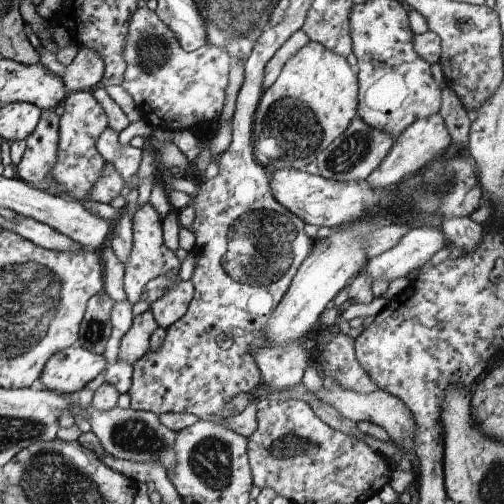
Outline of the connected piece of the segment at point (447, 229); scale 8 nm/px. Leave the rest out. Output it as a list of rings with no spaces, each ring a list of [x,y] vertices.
[[[444,216],[440,228],[451,247],[458,246],[466,251],[474,250],[484,234],[482,226],[470,217]]]

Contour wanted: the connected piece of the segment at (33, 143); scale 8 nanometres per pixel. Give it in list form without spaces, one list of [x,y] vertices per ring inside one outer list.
[[[54,109],[42,110],[38,126],[26,140],[27,148],[22,160],[17,165],[17,175],[30,186],[57,195],[60,186],[56,184],[54,178],[48,176],[48,172],[54,168],[54,164],[58,160],[59,116]]]

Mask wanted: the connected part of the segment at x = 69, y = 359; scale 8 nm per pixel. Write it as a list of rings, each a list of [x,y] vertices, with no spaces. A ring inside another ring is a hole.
[[[77,345],[52,354],[44,365],[40,380],[49,391],[76,396],[106,368],[103,356]]]

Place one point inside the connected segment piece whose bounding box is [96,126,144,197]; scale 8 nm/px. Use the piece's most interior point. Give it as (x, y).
(126, 159)

